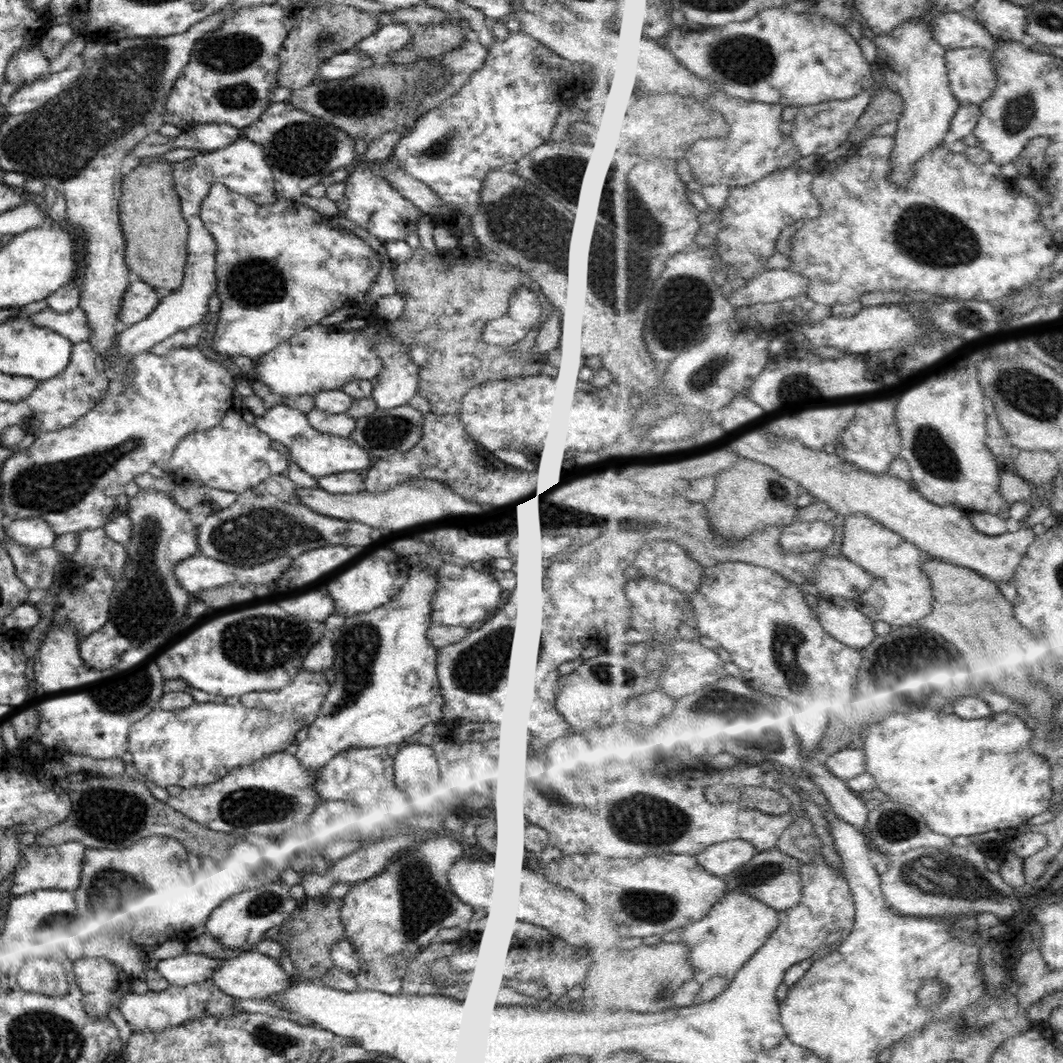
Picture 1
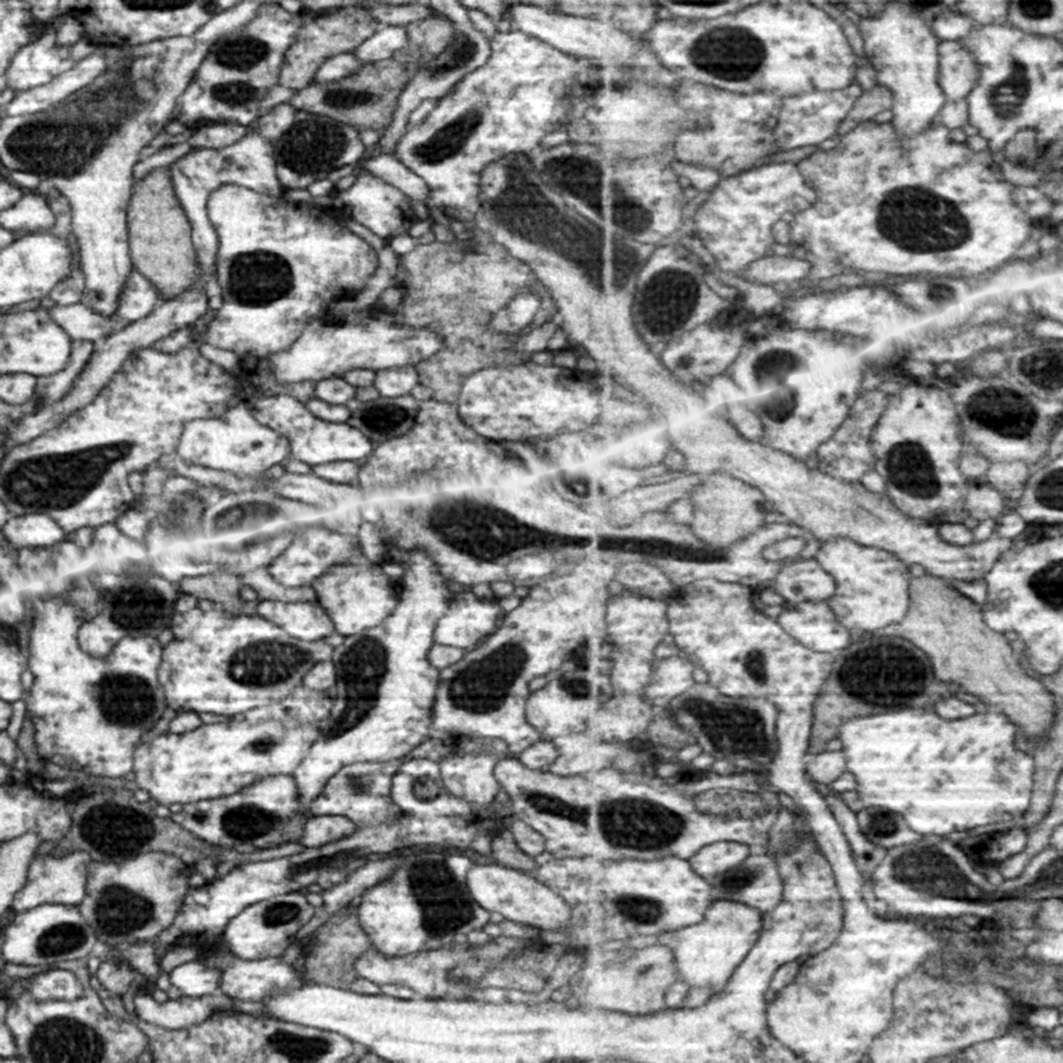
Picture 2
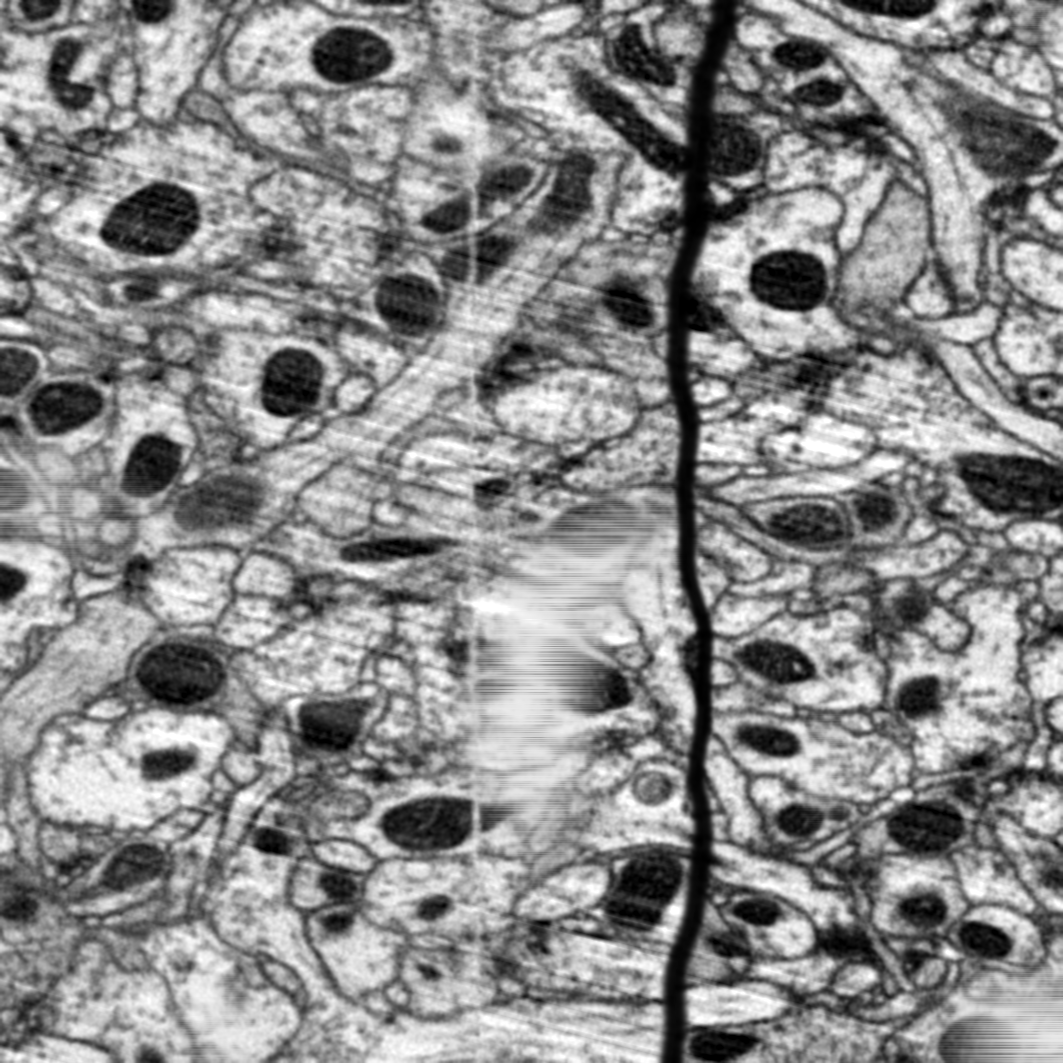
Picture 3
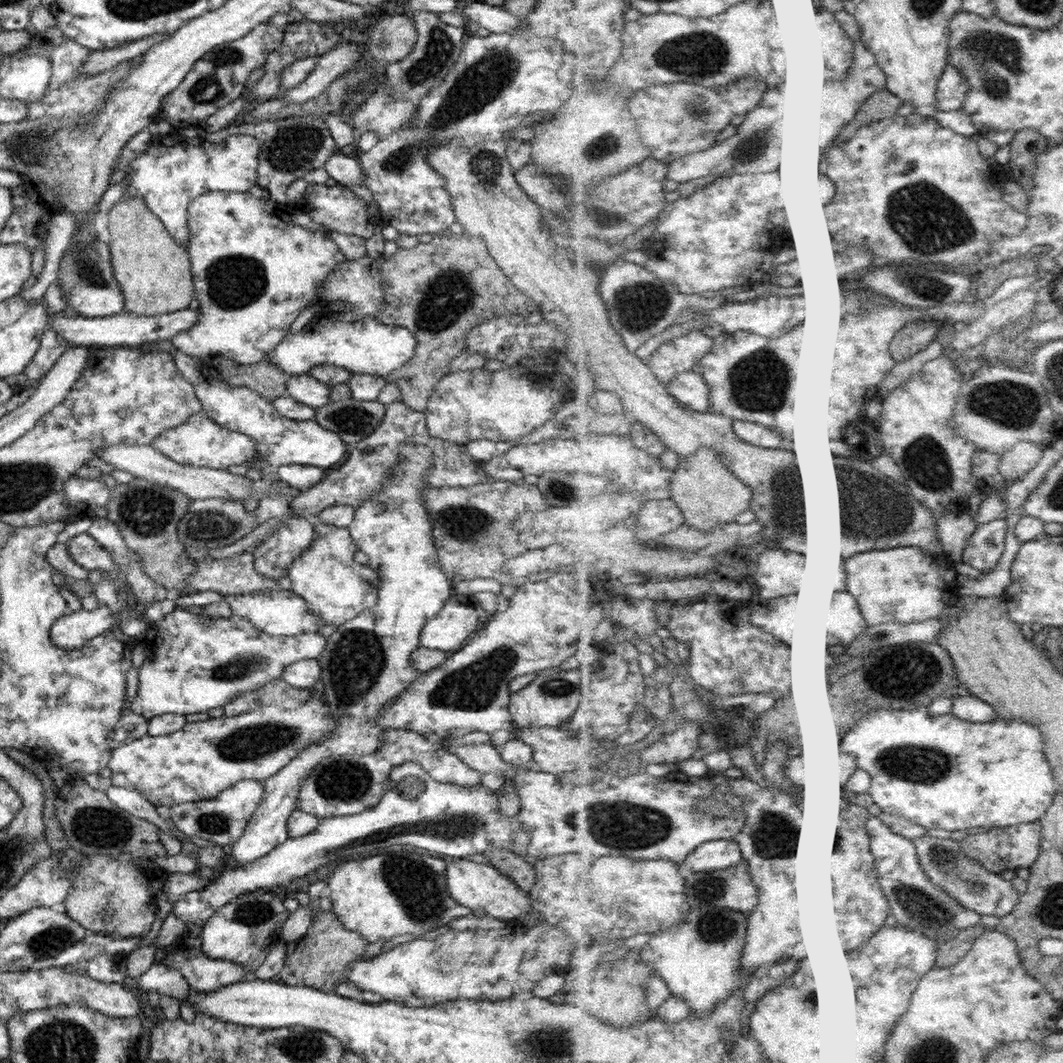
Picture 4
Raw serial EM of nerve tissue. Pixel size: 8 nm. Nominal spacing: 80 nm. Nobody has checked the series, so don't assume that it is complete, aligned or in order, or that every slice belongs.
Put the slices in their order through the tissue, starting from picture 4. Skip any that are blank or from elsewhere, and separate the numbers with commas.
4, 3, 2, 1

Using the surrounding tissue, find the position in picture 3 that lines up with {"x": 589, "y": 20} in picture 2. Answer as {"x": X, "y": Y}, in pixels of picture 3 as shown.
{"x": 491, "y": 22}

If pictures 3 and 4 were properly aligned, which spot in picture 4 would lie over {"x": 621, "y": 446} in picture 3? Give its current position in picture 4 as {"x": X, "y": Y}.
{"x": 444, "y": 446}

